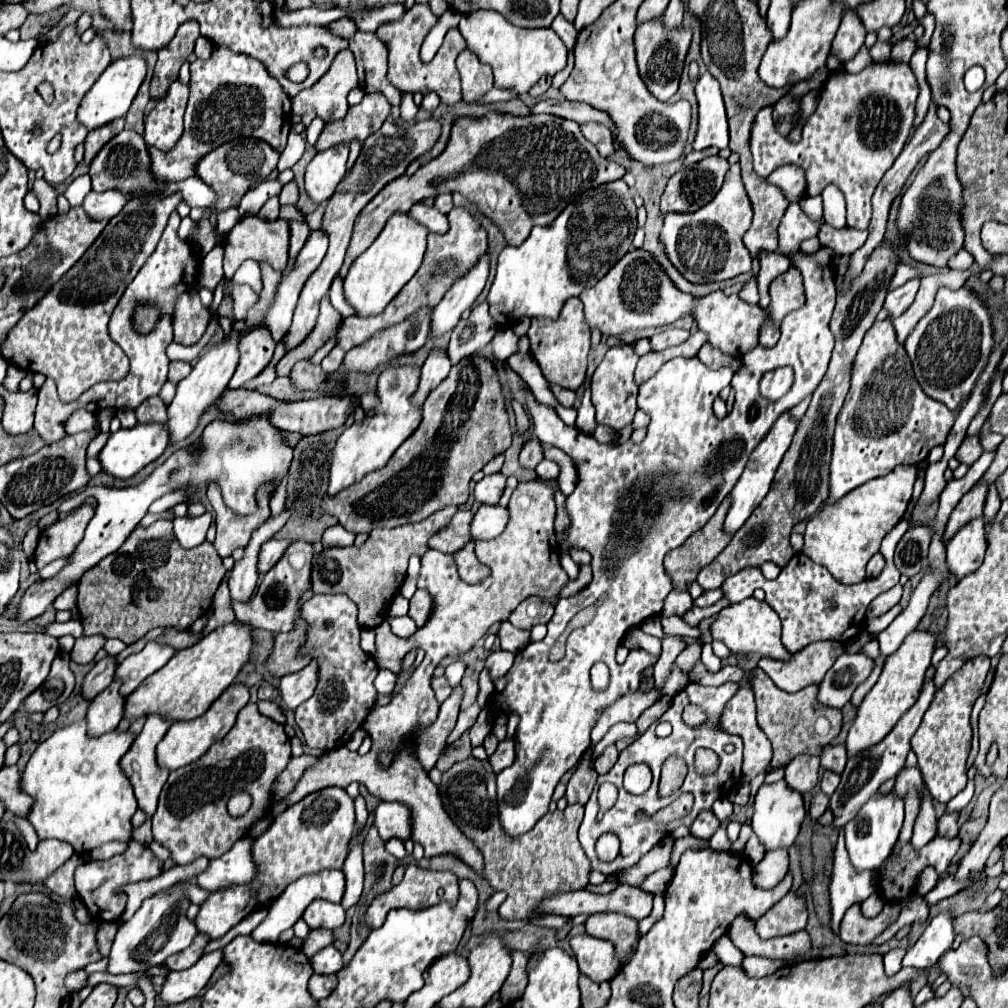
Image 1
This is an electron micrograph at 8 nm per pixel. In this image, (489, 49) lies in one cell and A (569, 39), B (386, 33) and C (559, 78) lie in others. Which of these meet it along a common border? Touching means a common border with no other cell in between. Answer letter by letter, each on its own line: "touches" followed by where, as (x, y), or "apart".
A: touches (559, 38)
B: touches (462, 36)
C: touches (565, 66)

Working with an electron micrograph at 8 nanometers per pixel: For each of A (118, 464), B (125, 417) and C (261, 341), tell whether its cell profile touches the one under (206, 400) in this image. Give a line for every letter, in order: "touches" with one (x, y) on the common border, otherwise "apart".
A: touches (168, 433)
B: apart
C: touches (237, 363)

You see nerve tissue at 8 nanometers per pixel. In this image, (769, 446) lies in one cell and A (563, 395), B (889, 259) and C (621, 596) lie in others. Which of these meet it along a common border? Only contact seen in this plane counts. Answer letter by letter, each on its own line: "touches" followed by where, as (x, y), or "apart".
A: apart
B: touches (771, 483)
C: touches (754, 448)

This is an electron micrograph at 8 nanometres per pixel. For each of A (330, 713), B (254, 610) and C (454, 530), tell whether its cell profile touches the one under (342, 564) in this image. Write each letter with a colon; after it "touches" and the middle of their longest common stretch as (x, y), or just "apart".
A: touches (349, 598)
B: touches (310, 572)
C: touches (441, 529)

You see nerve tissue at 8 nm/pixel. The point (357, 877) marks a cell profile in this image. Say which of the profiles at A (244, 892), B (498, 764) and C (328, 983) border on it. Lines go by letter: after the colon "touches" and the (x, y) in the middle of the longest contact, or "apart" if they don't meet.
A: touches (344, 860)
B: apart
C: apart

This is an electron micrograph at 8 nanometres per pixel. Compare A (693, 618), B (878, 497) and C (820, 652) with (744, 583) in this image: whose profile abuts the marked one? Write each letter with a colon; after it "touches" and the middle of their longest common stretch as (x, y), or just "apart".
A: touches (727, 599)
B: touches (830, 572)
C: touches (820, 641)

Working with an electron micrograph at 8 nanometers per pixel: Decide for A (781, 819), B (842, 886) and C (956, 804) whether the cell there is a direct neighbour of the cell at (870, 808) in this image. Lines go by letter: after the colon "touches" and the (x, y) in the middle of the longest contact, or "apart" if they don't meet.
A: apart
B: touches (848, 855)
C: apart

